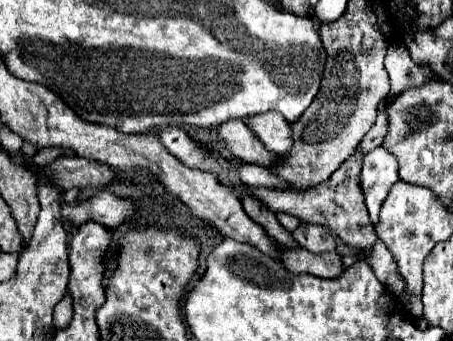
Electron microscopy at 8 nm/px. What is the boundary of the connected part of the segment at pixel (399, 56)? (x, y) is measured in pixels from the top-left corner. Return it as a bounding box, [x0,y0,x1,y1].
[385,41,431,99]

